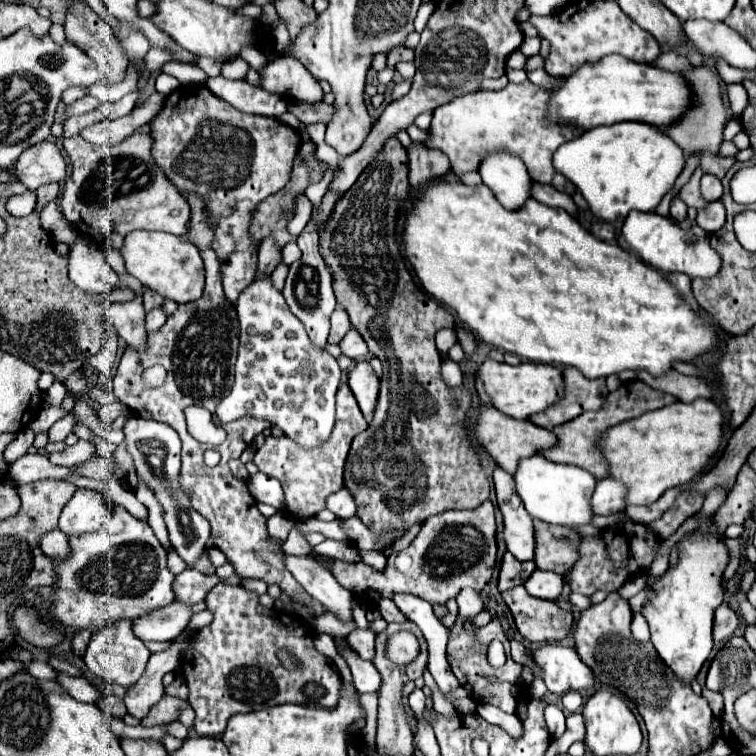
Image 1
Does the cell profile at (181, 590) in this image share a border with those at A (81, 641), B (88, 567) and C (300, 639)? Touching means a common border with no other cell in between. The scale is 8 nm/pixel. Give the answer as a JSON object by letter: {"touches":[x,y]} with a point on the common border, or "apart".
{"A":"apart","B":{"touches":[173,589]},"C":{"touches":[211,589]}}

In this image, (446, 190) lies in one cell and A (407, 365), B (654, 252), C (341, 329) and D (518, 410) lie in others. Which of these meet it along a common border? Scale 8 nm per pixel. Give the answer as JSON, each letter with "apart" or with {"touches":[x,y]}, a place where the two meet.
{"A":{"touches":[421,286]},"B":{"touches":[640,258]},"C":"apart","D":{"touches":[542,363]}}

